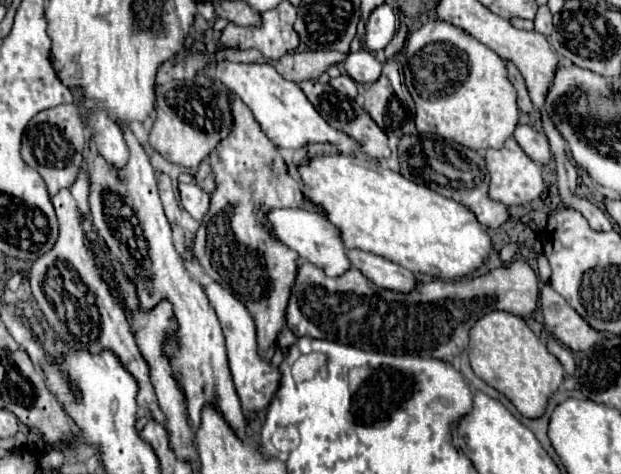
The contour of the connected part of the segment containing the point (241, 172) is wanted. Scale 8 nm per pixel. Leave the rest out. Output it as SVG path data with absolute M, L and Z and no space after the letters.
M232 96L230 106L234 126L230 136L210 154L216 192L210 196L210 210L196 232L192 250L204 272L250 308L258 320L258 346L266 352L286 324L286 306L300 258L274 238L266 214L276 208L312 210L314 204L302 194L300 180L290 176L284 158L262 132L252 110L236 96Z

